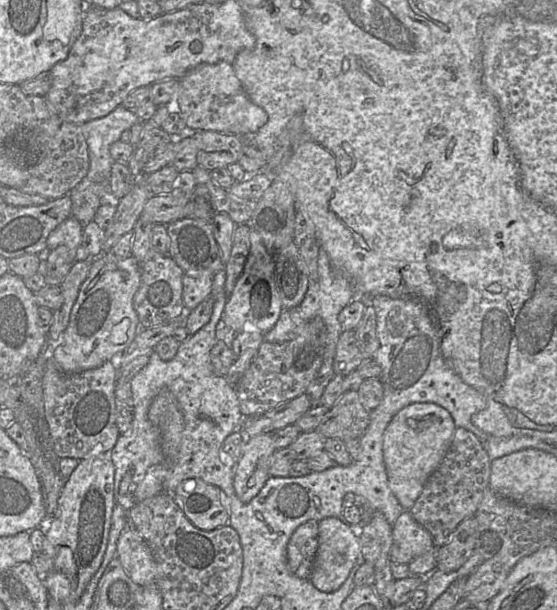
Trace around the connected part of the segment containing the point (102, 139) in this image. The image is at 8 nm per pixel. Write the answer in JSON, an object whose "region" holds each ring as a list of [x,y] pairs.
{"region":[[[119,105],[108,115],[81,124],[82,133],[88,145],[89,169],[83,180],[72,188],[68,195],[72,200],[71,216],[77,219],[83,227],[93,220],[100,205],[116,203],[112,194],[110,198],[107,195],[107,180],[110,181],[111,166],[114,162],[110,155],[110,146],[120,140],[122,132],[129,130],[139,121],[134,110]]]}

